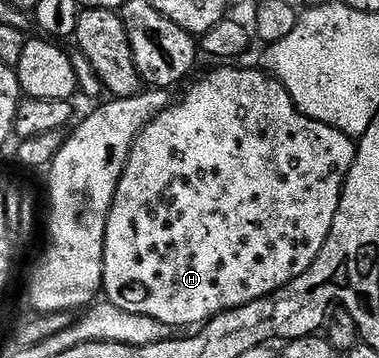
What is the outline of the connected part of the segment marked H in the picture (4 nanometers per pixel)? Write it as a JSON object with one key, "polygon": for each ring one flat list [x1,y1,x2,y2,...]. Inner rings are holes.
{"polygon":[[225,64,222,70,213,70,210,74,205,74,185,95,182,96,181,102,174,101,165,109,162,114,157,114,141,131,137,134,135,144,129,153,127,164,123,168,121,178,117,182,115,188,115,196,111,204,111,212,109,219,105,225,105,251,103,252,103,287,104,297,111,304,115,304,115,308,123,308,123,312,139,312,139,316,151,316,151,320,159,320,163,324,167,324,171,328,177,326,193,326,200,327,217,314,222,314,224,310,234,310,248,302,254,302,260,298,266,298,269,294,281,290,291,280,295,280,303,272,307,272,307,268,311,268,311,264,315,260,315,256,319,256,319,252,323,248,323,244,327,244,327,236,331,232,331,224,335,220,335,212,339,212,339,200,341,199,341,187,345,185,345,177,349,175,349,169,353,163,353,157,357,154,357,147,354,139,348,134,339,132,335,128,331,128,322,122,316,122,307,117,306,114,300,114,297,106,291,100,291,96,285,90,283,83,278,82,276,78,270,76,264,69,258,70,236,70,236,65]]}

